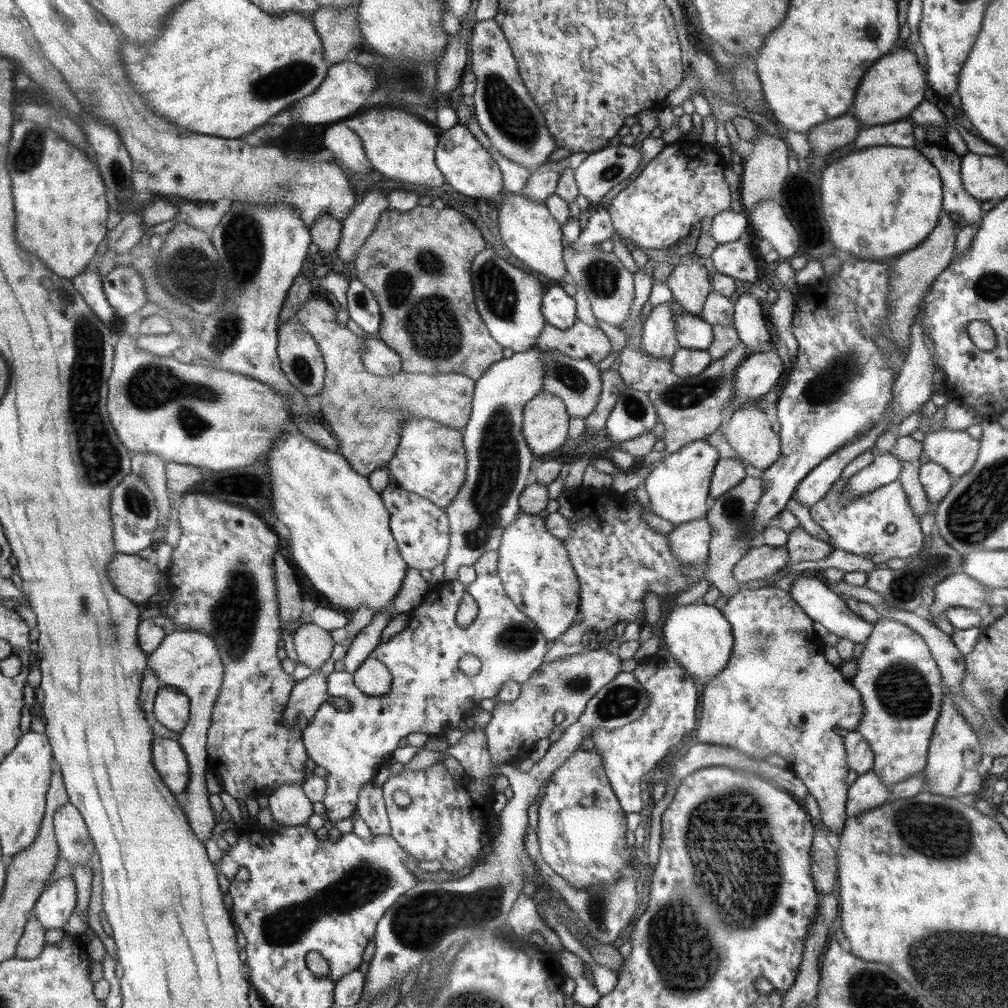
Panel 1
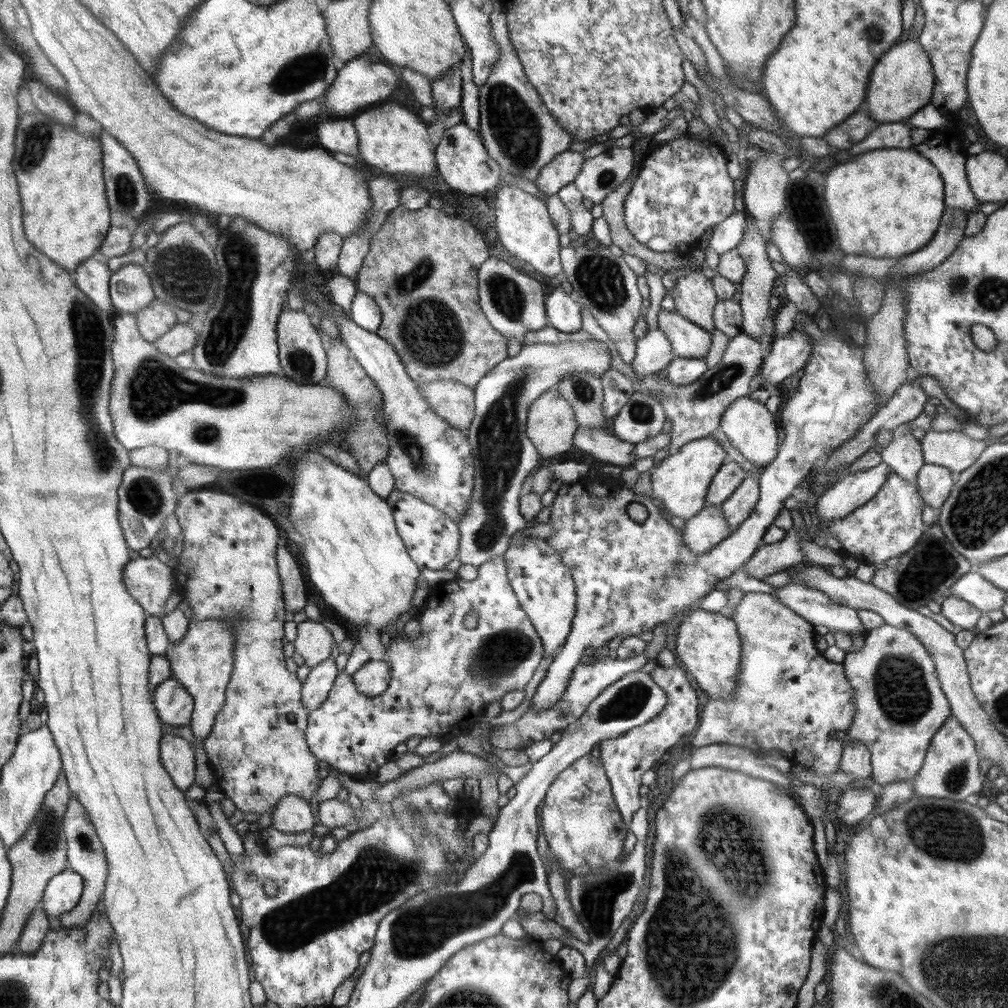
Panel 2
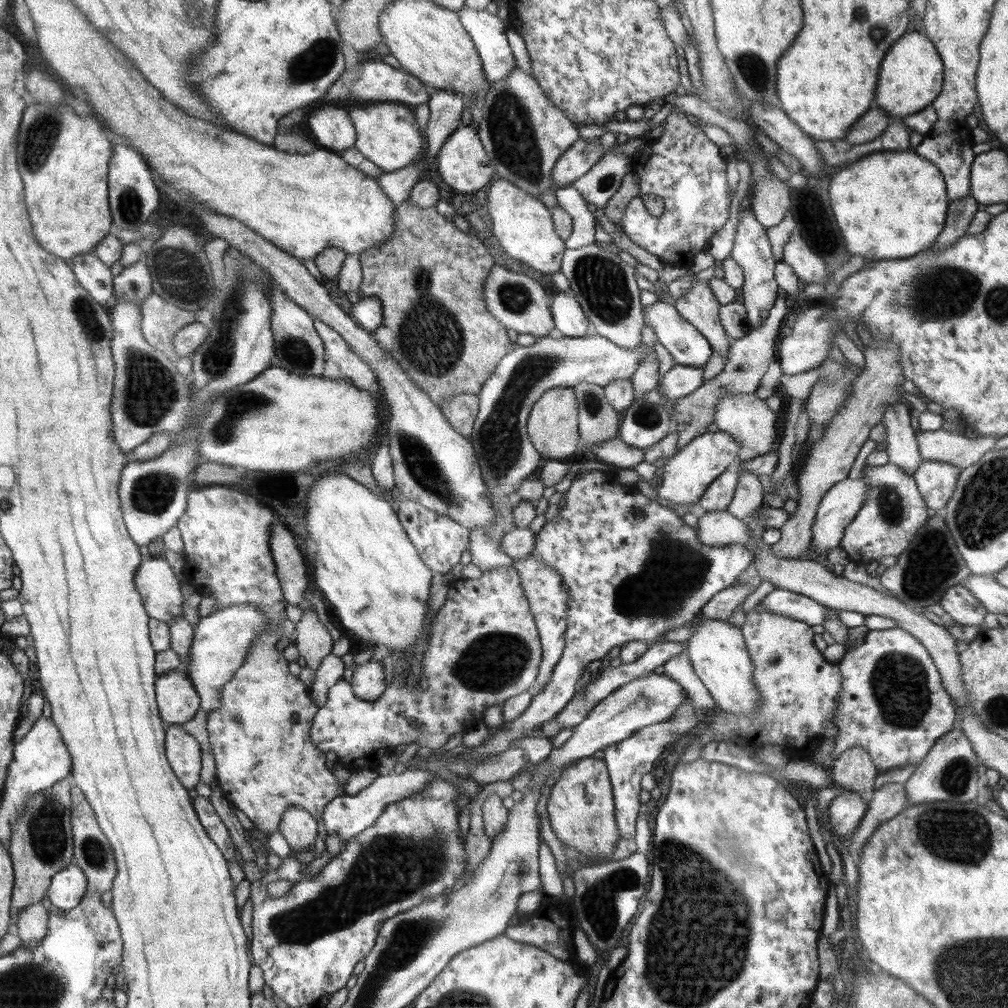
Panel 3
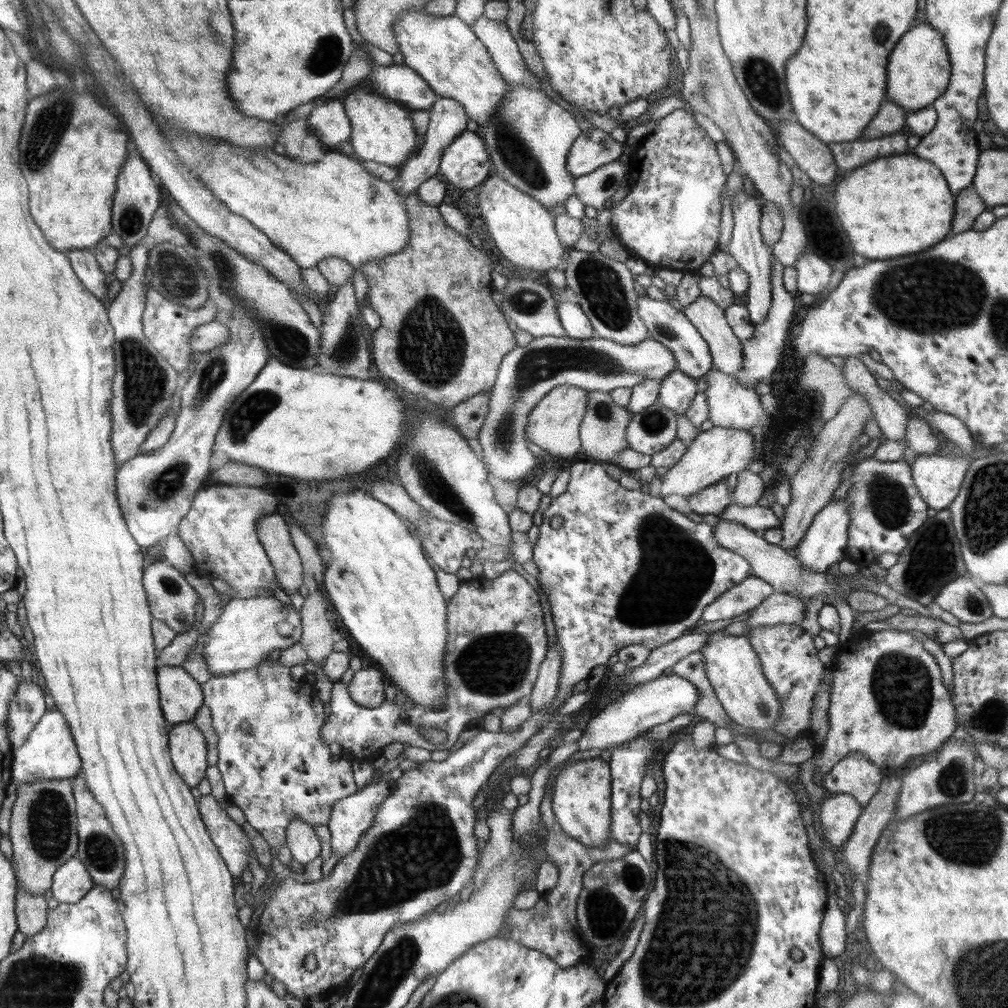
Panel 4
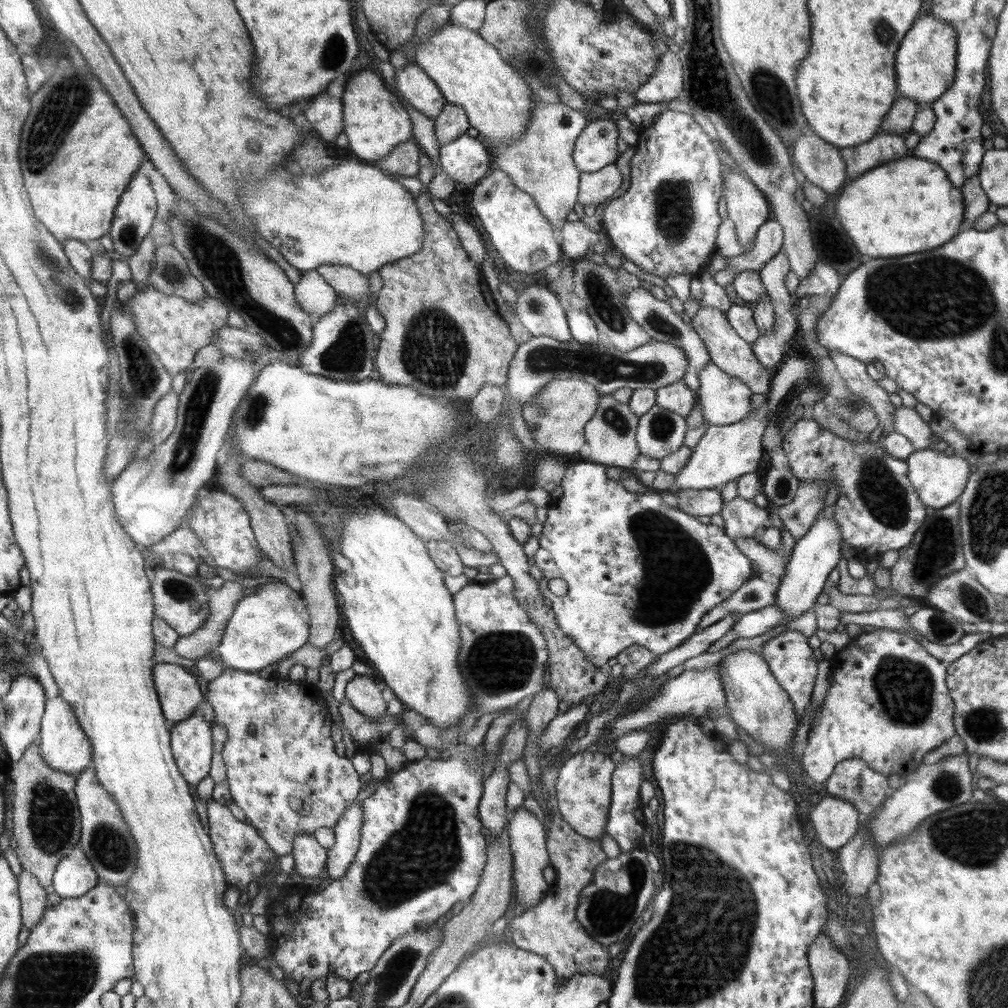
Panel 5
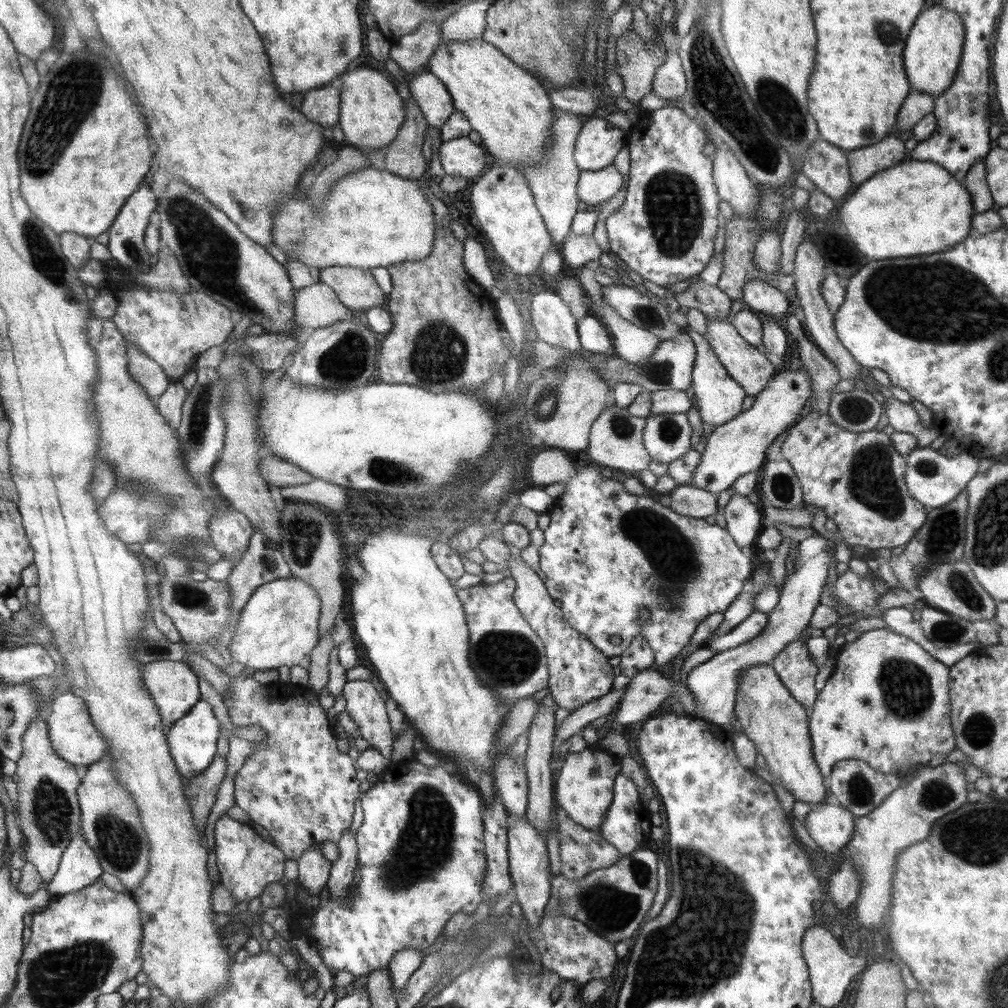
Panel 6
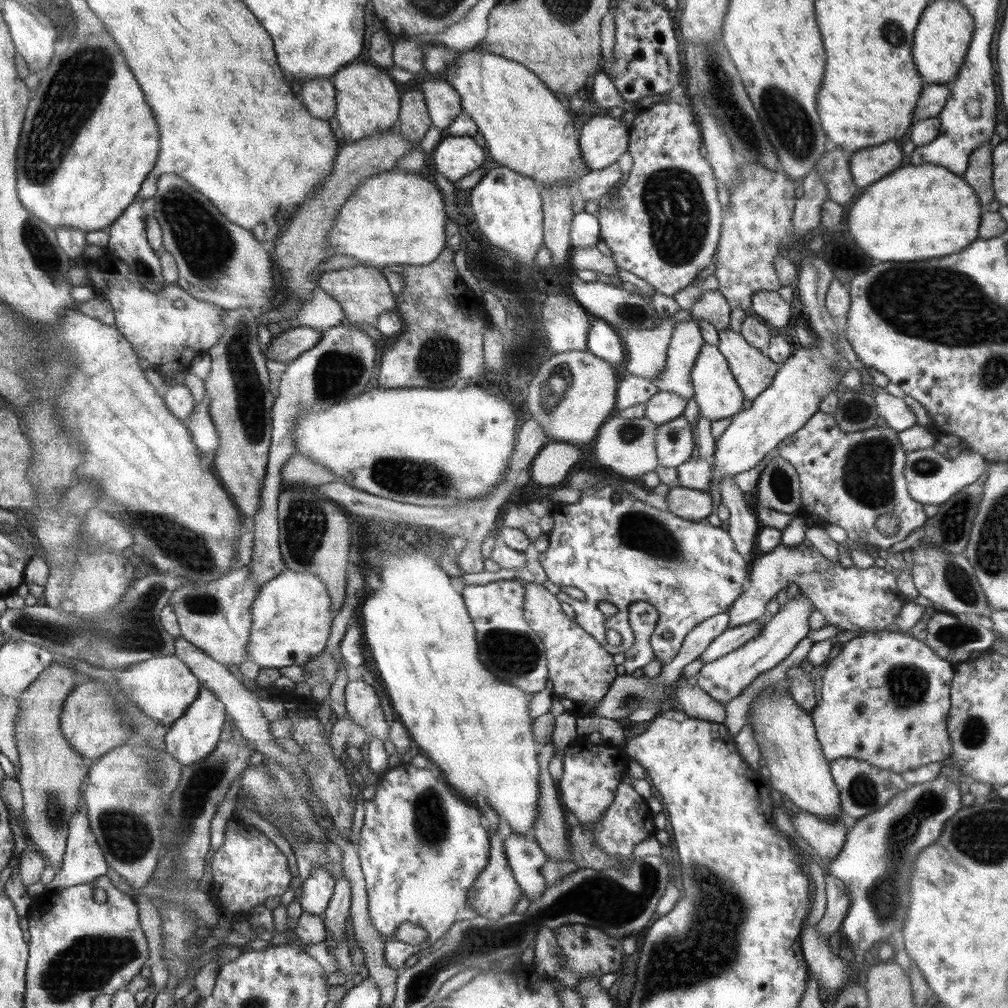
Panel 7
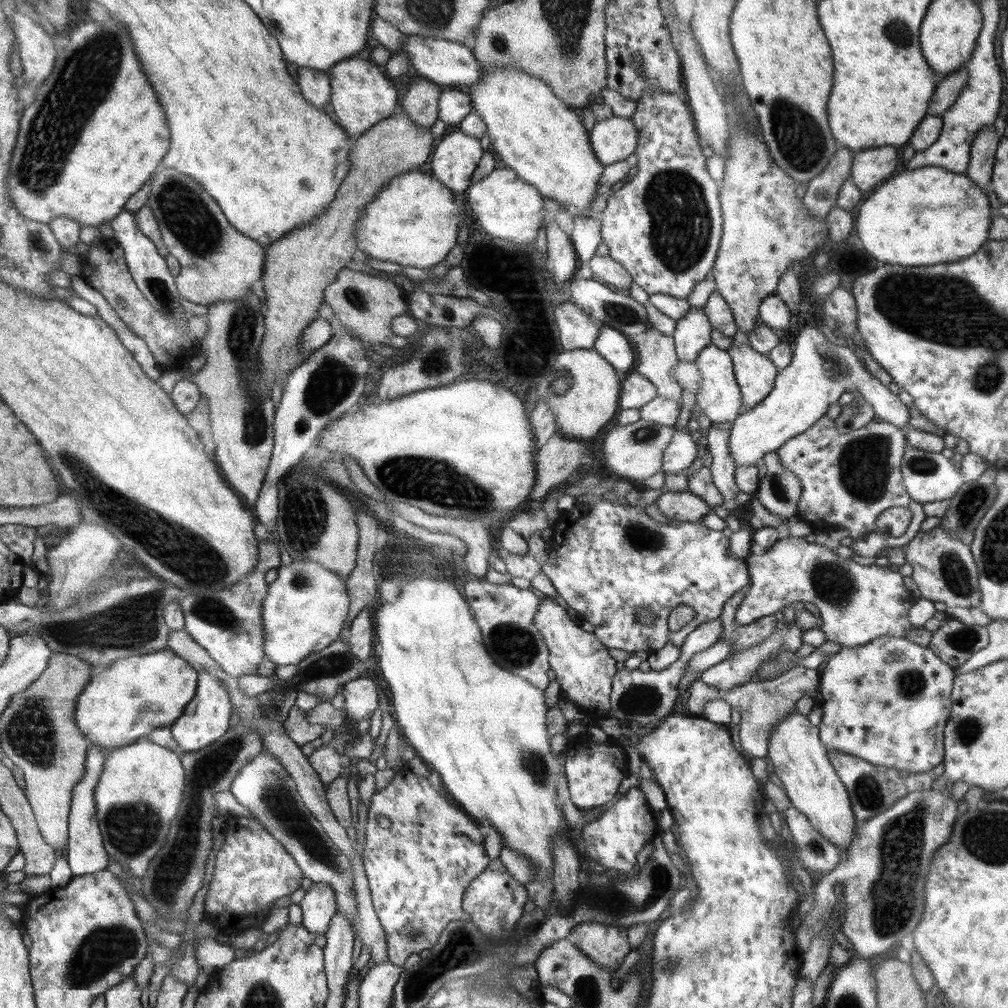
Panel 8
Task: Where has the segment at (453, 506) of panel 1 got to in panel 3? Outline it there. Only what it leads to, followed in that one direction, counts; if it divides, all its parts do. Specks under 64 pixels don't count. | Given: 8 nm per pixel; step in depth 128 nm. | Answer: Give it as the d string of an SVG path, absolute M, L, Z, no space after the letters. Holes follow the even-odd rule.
M591 332L587 336L580 338L562 336L560 339L555 339L549 335L537 337L534 344L530 346L519 346L502 357L502 360L500 360L498 366L494 369L492 375L490 375L490 378L486 379L486 382L482 385L480 393L477 394L479 398L479 411L472 427L472 435L468 438L475 450L482 480L484 480L484 484L487 486L489 500L495 511L495 518L489 526L469 530L470 545L468 545L468 552L470 552L470 556L472 557L471 564L480 568L482 572L487 572L496 566L512 565L512 558L508 557L502 551L502 547L500 547L500 542L502 542L506 532L516 528L513 508L503 506L505 504L504 498L518 490L522 482L538 468L538 464L542 462L543 457L534 448L527 433L527 420L532 410L532 405L548 389L573 387L580 382L606 386L606 384L614 380L631 379L634 371L638 369L638 363L648 355L650 349L652 348L641 343L636 350L628 350L628 348L622 348L622 346L610 342L604 336Z

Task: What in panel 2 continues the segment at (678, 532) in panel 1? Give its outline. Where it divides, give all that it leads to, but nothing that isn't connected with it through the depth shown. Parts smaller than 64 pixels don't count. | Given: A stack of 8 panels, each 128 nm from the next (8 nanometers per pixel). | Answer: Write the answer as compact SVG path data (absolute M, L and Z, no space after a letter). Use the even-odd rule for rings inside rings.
M706 506L699 514L691 517L682 531L683 542L695 556L705 554L724 541L730 532L716 506Z

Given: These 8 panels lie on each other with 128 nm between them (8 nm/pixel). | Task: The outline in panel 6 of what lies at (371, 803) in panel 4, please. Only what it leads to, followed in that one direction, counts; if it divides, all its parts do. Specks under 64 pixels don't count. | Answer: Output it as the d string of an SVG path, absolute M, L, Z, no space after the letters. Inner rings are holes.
M349 828L342 833L336 844L338 858L331 862L327 890L330 897L344 897L354 880L354 870L358 866L358 847L354 834Z

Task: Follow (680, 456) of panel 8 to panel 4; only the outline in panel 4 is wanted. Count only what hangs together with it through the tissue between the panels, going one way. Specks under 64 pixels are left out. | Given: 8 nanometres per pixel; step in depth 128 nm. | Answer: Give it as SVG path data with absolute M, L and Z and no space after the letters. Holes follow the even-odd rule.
M657 401L638 413L631 413L626 429L628 448L653 455L672 444L677 428L676 413Z

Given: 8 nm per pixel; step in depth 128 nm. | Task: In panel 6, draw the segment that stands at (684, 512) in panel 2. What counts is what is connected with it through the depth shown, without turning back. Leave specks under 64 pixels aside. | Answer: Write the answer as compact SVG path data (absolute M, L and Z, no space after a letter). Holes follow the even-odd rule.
M786 365L783 370L776 372L766 388L755 396L755 402L750 409L742 411L708 434L706 448L692 477L692 485L718 496L723 490L730 490L738 477L759 472L766 462L766 447L770 441L798 422L802 407L812 394L808 370L804 366L794 370Z

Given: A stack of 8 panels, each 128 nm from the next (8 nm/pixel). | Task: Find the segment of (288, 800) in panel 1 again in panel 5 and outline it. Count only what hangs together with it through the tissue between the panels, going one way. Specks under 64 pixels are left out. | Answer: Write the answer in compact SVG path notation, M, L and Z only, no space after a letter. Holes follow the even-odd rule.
M300 833L294 837L292 856L295 869L307 881L320 876L327 864L327 848L320 846L313 834Z

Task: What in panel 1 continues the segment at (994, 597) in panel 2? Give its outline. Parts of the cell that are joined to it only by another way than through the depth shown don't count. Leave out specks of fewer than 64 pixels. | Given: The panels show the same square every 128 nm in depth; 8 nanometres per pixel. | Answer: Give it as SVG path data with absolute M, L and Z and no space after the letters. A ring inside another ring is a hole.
M962 571L940 580L934 592L934 601L927 606L930 616L934 618L943 617L944 612L954 606L979 609L986 604L984 586Z

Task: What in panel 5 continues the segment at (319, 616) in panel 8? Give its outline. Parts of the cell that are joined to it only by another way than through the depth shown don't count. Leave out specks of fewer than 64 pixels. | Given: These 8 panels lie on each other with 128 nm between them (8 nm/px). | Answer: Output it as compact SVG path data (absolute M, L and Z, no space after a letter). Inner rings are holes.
M274 582L262 584L260 589L253 594L242 597L234 612L228 619L228 624L223 631L223 638L218 645L220 660L225 667L234 668L234 670L243 670L244 672L260 671L274 662L282 662L286 655L298 650L298 647L308 643L310 627L310 614L306 610L306 602L300 591L292 590L284 582Z

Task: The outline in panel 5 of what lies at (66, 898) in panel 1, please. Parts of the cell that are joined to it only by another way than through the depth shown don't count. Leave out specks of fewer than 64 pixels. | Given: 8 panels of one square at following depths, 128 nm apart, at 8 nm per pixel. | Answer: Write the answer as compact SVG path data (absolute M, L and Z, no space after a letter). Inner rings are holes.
M82 848L70 850L56 867L52 888L62 899L84 896L100 882Z

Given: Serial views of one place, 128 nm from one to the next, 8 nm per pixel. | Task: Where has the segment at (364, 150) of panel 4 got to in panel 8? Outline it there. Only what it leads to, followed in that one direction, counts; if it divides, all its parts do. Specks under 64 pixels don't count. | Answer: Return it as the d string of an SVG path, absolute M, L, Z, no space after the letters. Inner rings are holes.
M359 56L344 58L325 72L331 85L330 102L338 118L337 123L351 139L359 137L377 122L390 118L400 109L398 90L381 66Z

